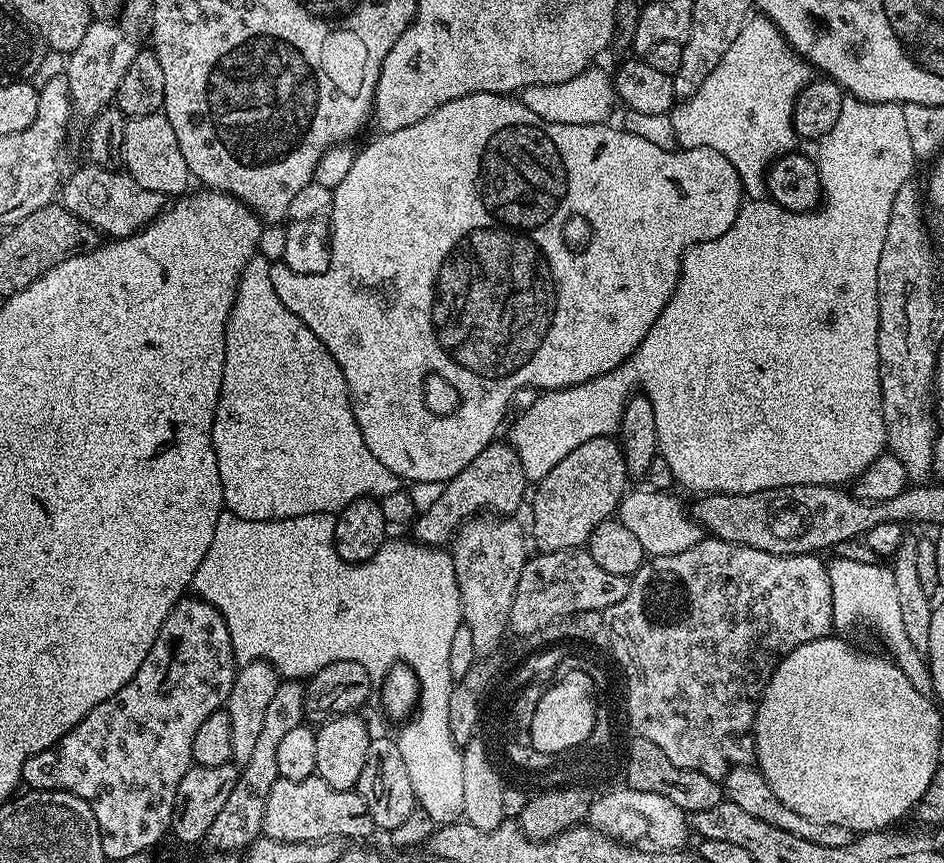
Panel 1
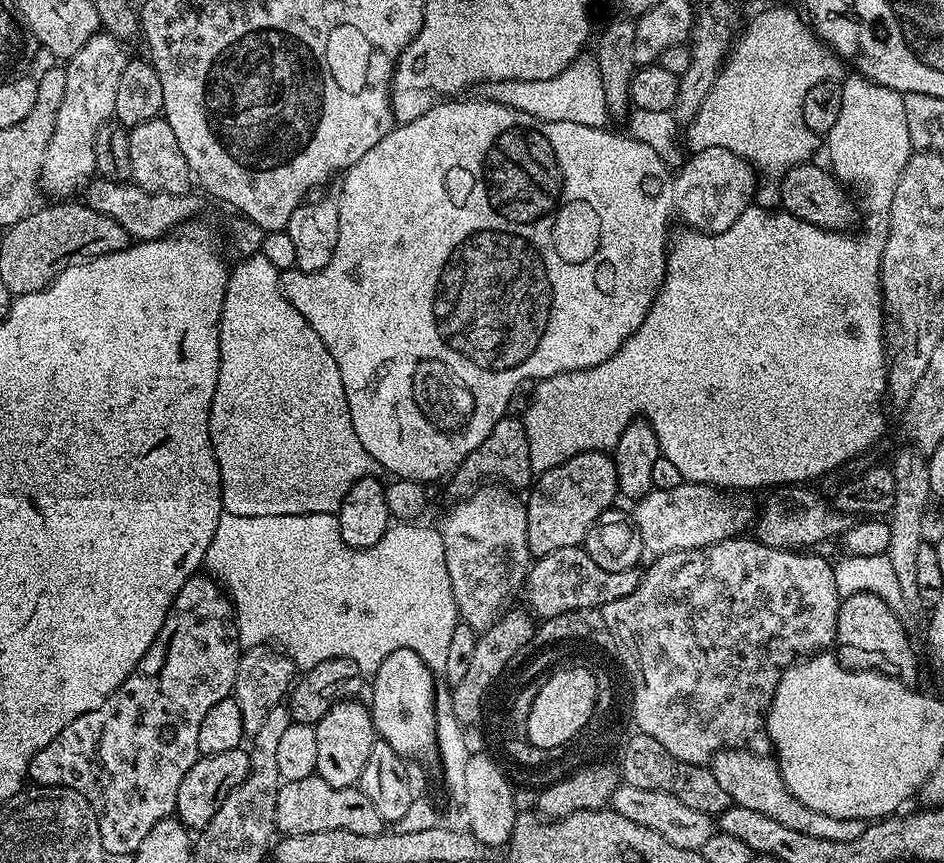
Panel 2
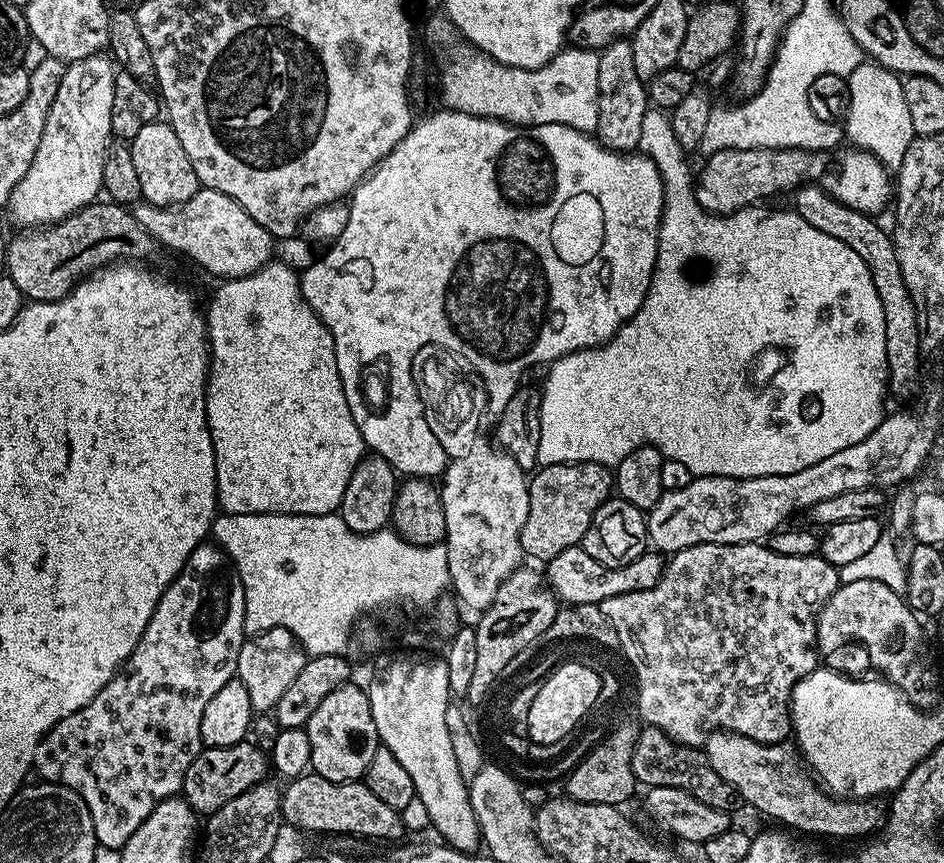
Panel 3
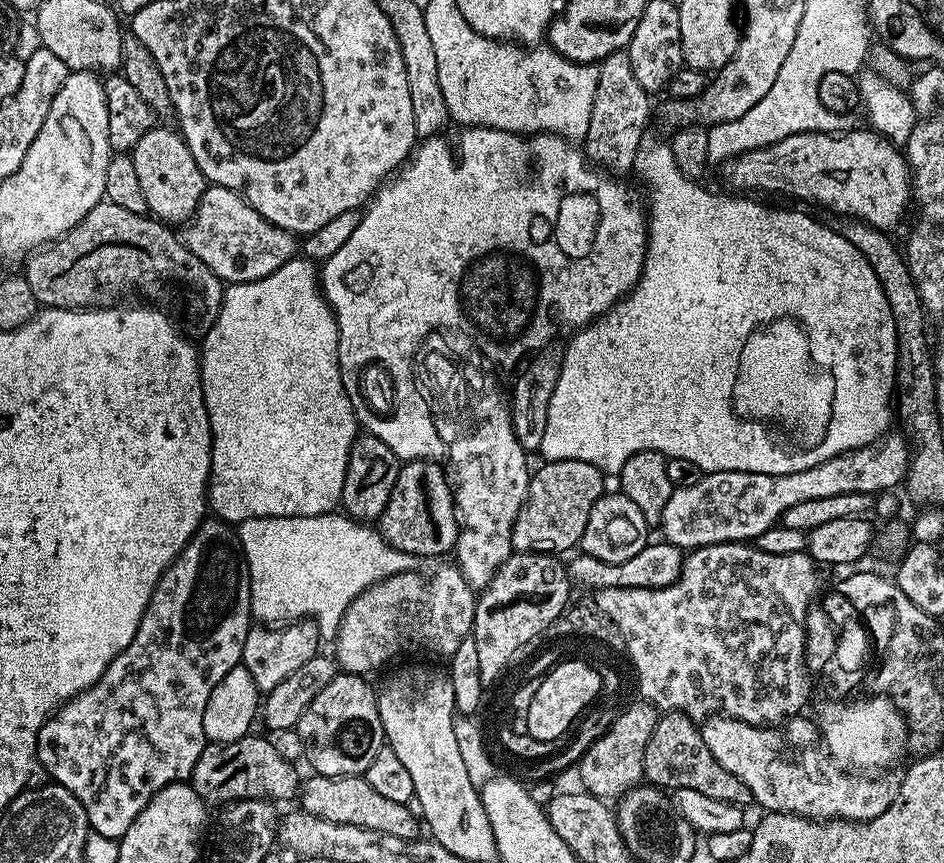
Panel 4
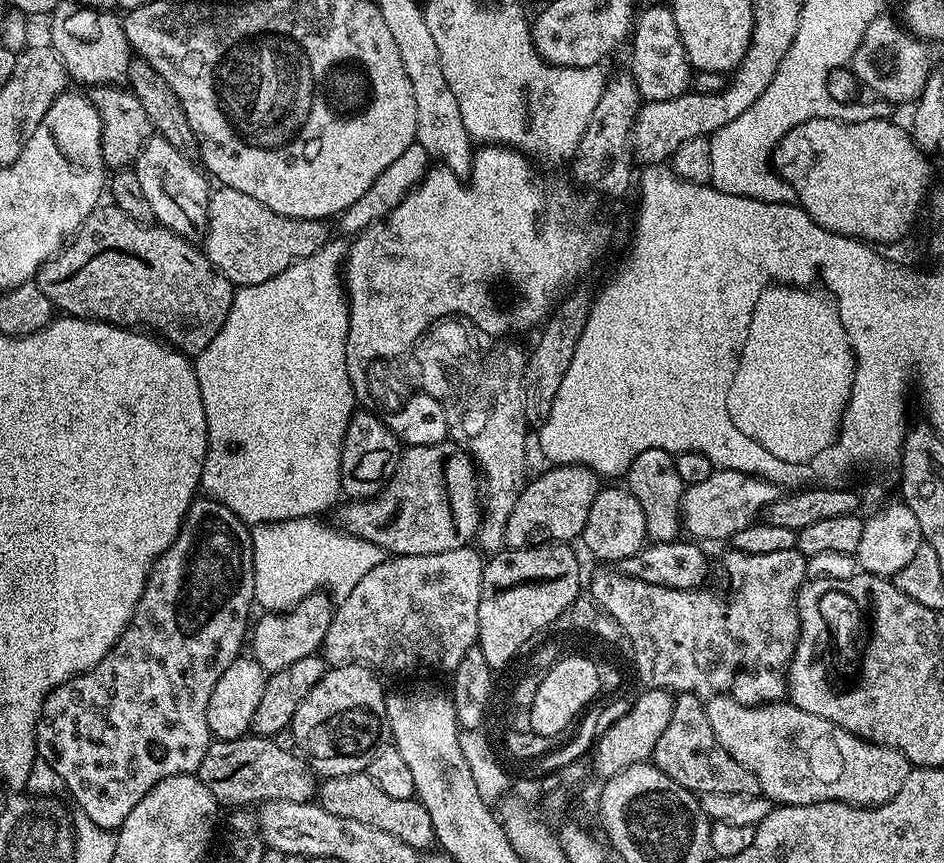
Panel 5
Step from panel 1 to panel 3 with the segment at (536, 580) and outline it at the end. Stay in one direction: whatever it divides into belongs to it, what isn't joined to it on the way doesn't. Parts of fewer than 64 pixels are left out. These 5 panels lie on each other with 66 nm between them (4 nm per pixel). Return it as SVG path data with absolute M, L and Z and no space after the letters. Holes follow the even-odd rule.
M577 546L562 550L562 554L547 561L546 583L555 592L557 601L565 605L576 602L602 602L618 594L650 590L650 586L654 586L660 580L665 563L665 557L659 551L645 550L641 556L634 558L634 562L611 568L602 566L602 562L594 562L594 558L586 554L583 546Z

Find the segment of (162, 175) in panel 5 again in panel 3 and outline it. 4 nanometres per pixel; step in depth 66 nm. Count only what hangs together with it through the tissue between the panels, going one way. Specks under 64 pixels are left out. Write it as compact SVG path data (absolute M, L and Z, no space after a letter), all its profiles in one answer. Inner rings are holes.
M153 122L142 126L130 142L130 147L138 173L140 195L147 203L158 208L181 204L186 202L186 198L194 198L201 188L198 174L194 174L194 166L190 166L190 158L186 158L186 150L182 150L182 142L178 142L178 134L174 134L171 124Z

